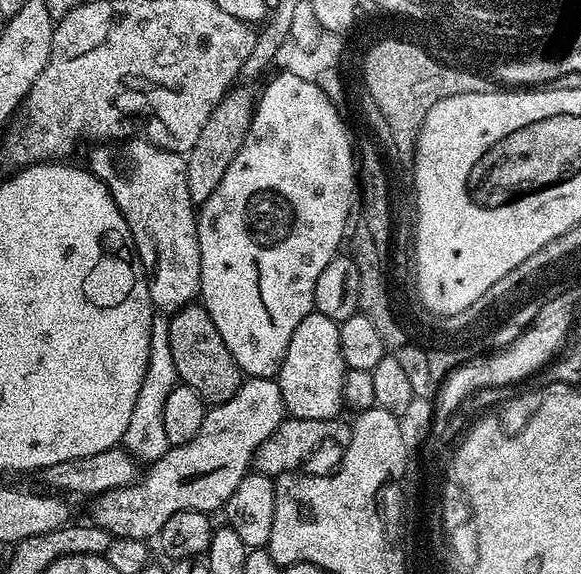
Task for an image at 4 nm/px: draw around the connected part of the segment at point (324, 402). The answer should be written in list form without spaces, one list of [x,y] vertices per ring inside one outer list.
[[[311,312],[296,324],[288,352],[279,368],[276,381],[287,415],[304,420],[334,420],[343,413],[342,393],[346,361],[340,352],[340,325],[328,320],[328,316]]]

